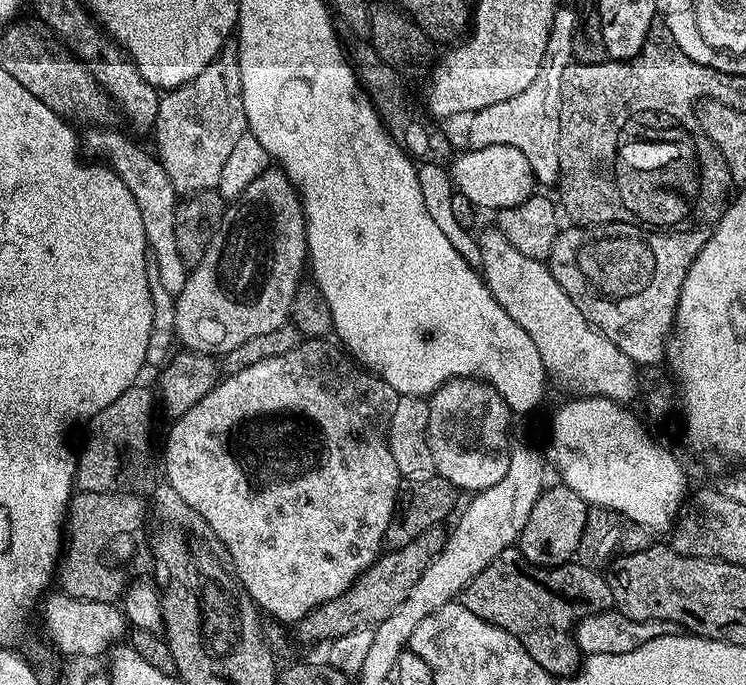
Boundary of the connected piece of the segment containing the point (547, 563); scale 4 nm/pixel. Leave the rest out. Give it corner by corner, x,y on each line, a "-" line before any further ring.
564,483
554,484
553,488
552,485
545,487
538,502
534,502
534,510
530,510
530,518
526,518
526,526
518,541
521,554
539,568
556,568
575,557
578,542
582,542
582,530
586,527
586,514
590,507

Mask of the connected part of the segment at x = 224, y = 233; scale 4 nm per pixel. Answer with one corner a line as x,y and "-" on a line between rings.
270,166
246,186
241,196
225,207
222,222
202,262
189,271
186,286
182,286
176,297
174,326
177,341
187,351
205,352
207,356
220,358
257,334
278,330
278,326
289,323
292,304
302,287
300,275
306,272
308,263
308,239
300,196
286,173
278,166

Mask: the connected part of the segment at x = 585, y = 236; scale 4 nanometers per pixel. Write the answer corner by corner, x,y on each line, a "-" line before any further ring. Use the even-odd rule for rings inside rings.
635,222
568,226
565,232
563,229
557,235
554,246
552,247
552,253
548,255
546,263
548,269
554,274
554,282
558,282
558,286
562,286
562,290
566,290
566,294
572,299
574,306
578,306
578,310
582,310
582,314
586,319
602,334
606,334
606,338
610,338
610,342
614,342
614,346
618,346
618,350
622,350
622,354
626,354
626,358
633,360
637,366
656,364
659,360
661,363
665,359
666,349
670,343
670,337
673,335
676,323
676,307
678,306
678,298
682,294
682,282
686,282
686,274
690,270
694,258
698,258
702,246
706,246
708,234
709,229
704,226
689,226
683,230
672,230
665,234
660,230
649,230
647,227

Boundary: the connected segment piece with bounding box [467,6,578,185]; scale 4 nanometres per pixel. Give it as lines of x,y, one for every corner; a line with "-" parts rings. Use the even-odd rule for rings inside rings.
575,7
557,8
538,78
534,78
534,82
530,82
530,86
522,90
522,94
514,94
514,98
506,98
506,102
494,102
494,106
486,106
467,117
467,143
471,147
514,146
514,150
522,150
522,154
526,154
526,162
530,162
532,173
541,185
555,185
560,179
560,163
556,153
556,139
560,133
560,91
562,74
573,63
572,47
577,23
578,12

